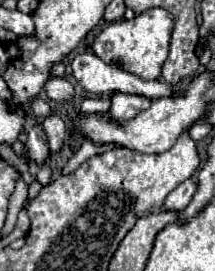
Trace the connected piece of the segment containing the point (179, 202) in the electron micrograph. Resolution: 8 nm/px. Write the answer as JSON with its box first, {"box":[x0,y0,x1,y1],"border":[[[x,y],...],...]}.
{"box":[162,178,196,212],"border":[[[190,178],[184,180],[180,186],[176,186],[176,188],[168,194],[168,198],[164,200],[162,210],[172,210],[172,212],[184,210],[184,208],[190,204],[194,192],[196,192],[196,182],[190,180]]]}

